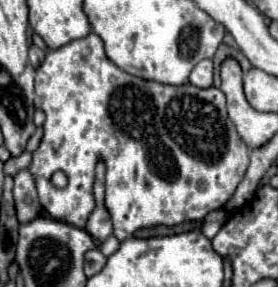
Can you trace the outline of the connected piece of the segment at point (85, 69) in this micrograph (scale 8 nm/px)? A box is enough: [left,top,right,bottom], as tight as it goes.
[29,33,249,241]

